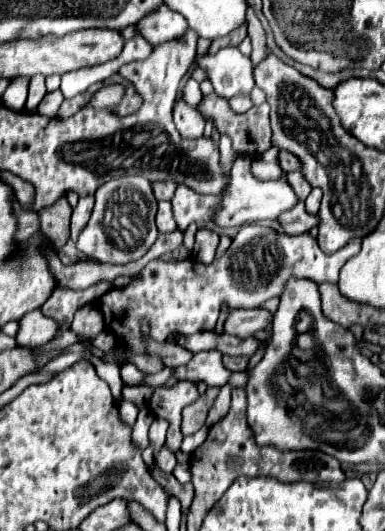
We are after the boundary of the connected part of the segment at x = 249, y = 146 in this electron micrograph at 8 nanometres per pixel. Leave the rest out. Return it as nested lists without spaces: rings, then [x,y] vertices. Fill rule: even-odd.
[[[211,93],[203,97],[199,105],[203,117],[211,117],[219,133],[225,133],[233,139],[233,147],[243,155],[257,155],[271,147],[271,125],[269,125],[269,107],[267,103],[249,109],[243,115],[237,115],[229,109],[227,99]]]

